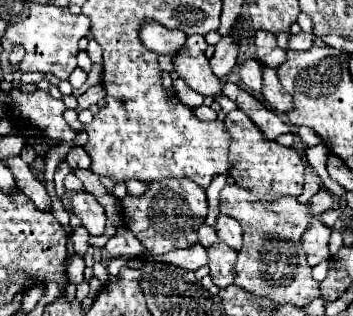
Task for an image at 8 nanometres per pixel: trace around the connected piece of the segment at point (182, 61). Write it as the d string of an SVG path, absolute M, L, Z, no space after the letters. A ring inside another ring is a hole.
M191 35L183 47L183 51L173 59L175 71L189 87L193 87L203 97L217 97L221 95L219 77L211 71L209 59L205 57L205 37Z

